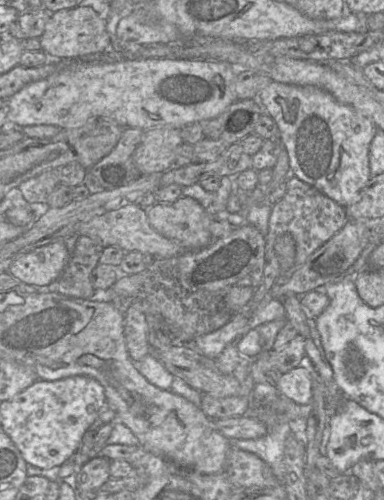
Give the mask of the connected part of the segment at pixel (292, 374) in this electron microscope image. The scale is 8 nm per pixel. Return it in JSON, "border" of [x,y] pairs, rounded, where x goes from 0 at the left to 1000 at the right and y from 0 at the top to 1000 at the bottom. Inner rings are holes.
{"border":[[[776,732],[734,750],[721,780],[779,810],[807,810],[813,800],[813,756],[794,732]]]}

